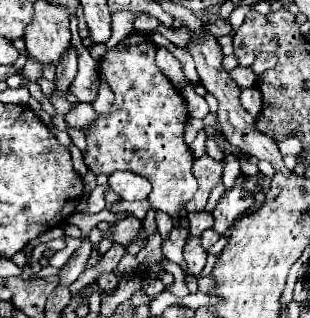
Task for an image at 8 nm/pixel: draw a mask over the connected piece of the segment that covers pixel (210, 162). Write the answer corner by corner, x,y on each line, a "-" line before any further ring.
202,156
202,158
194,160
192,174
198,180
198,190
192,198
192,202
186,204
188,212
202,212
204,210
212,188
222,180
222,172
224,172
224,162
216,162
210,156

